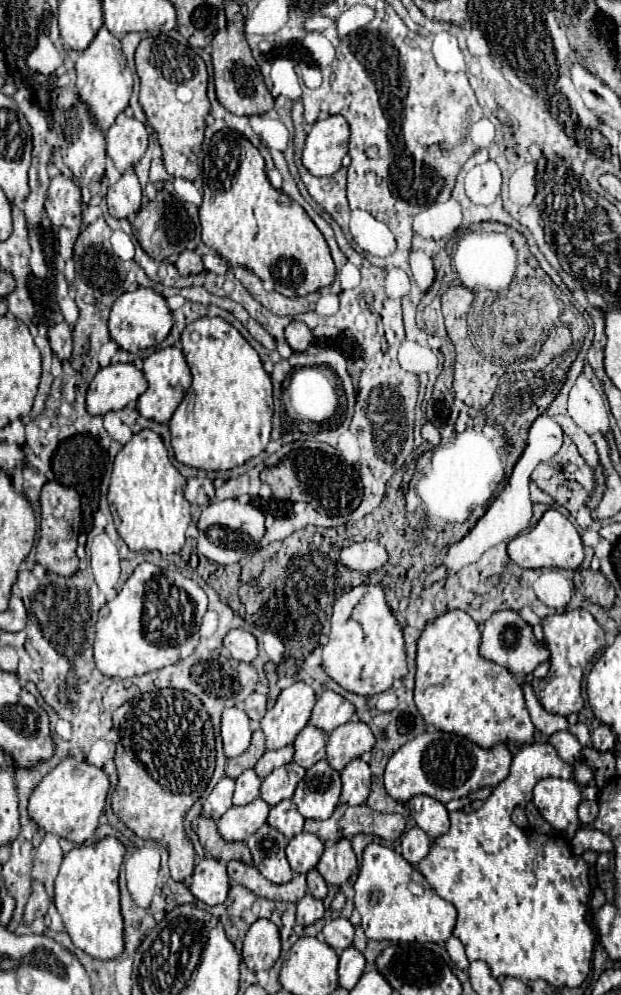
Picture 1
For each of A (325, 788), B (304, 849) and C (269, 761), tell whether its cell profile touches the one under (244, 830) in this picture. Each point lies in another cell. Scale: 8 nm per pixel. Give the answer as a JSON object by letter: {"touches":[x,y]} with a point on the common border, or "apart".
{"A":"apart","B":"apart","C":"apart"}

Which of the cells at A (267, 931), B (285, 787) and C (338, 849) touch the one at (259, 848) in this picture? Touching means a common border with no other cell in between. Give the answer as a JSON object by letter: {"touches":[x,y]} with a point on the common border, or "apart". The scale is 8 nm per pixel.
{"A":"apart","B":"apart","C":"apart"}

